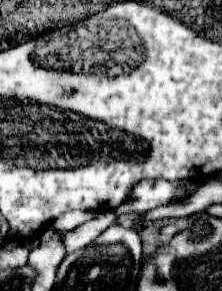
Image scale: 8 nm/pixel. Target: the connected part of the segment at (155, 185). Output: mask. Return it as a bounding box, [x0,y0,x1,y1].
[115,180,197,214]

